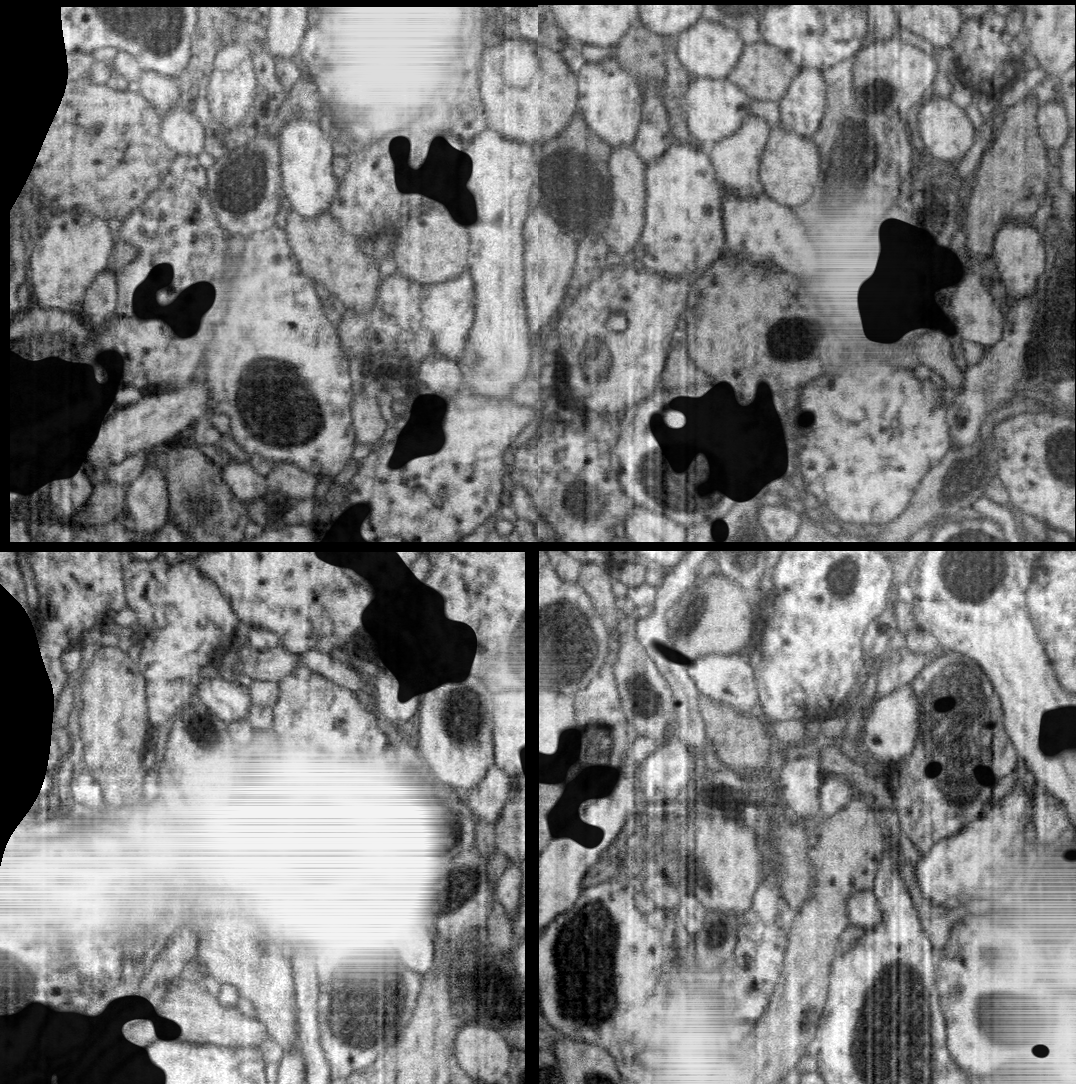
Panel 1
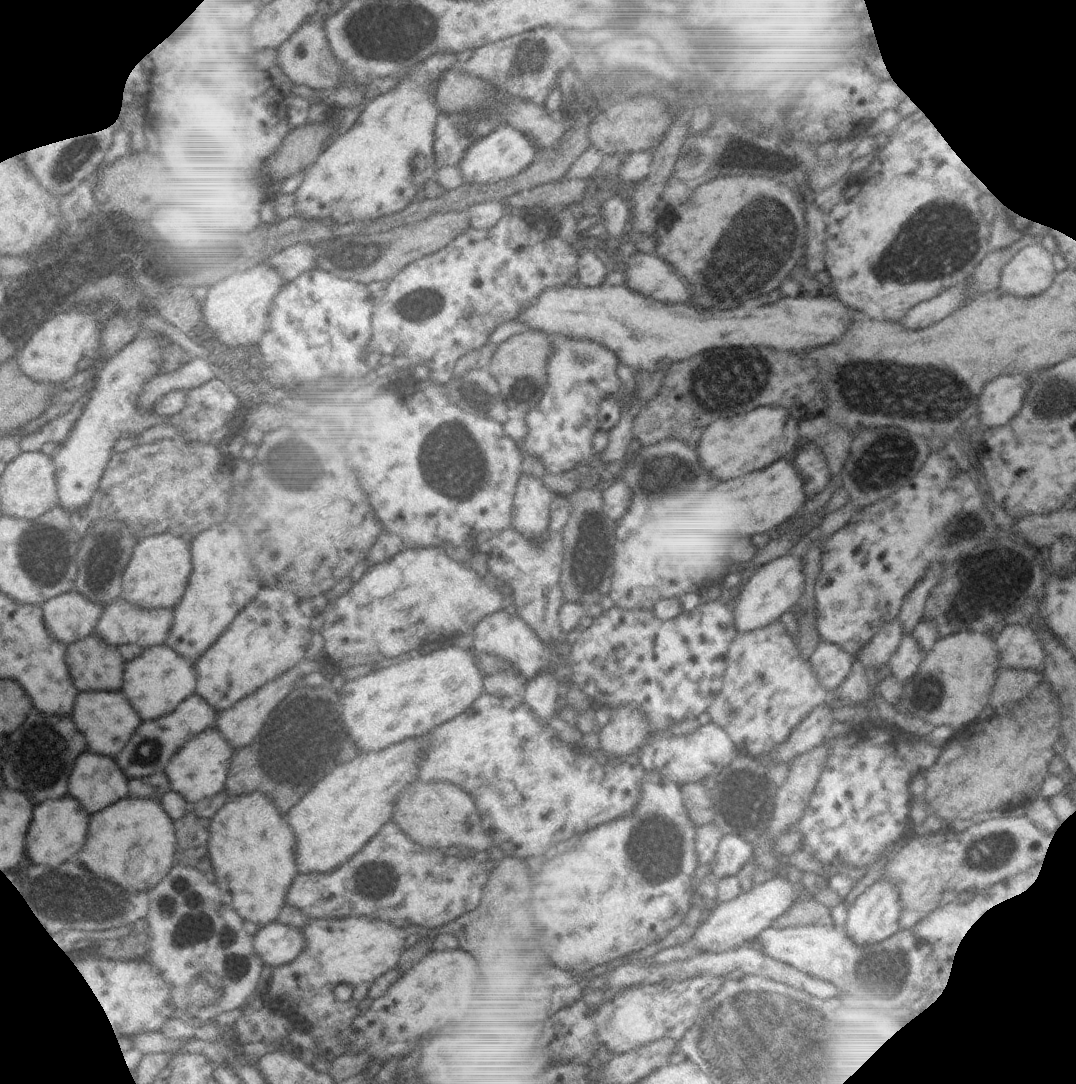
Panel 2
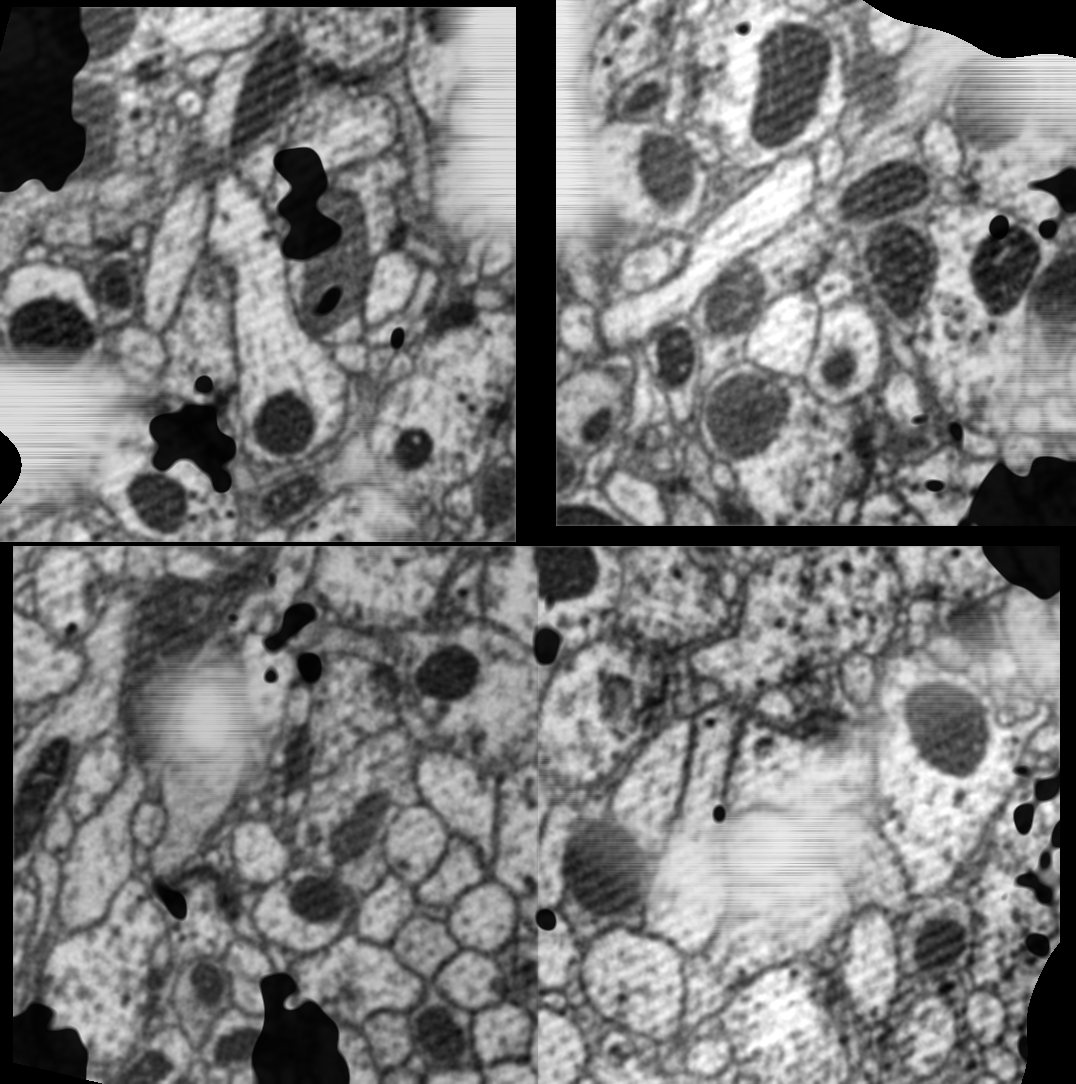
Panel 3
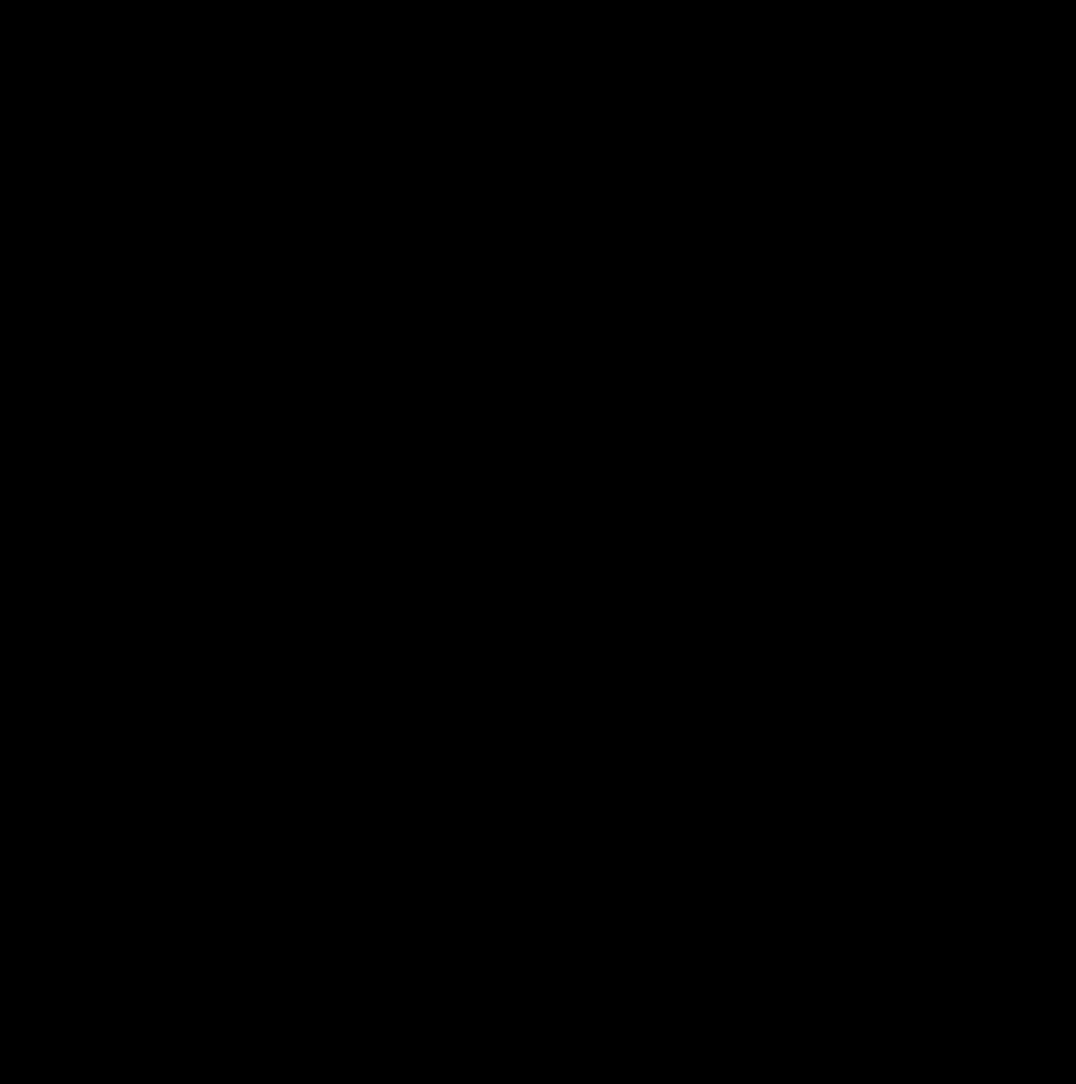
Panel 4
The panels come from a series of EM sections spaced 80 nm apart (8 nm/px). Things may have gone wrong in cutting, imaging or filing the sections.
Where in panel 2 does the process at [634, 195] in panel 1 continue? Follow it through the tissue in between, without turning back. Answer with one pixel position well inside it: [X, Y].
[240, 723]

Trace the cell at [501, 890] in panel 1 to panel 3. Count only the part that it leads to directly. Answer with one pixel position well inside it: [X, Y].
[830, 153]

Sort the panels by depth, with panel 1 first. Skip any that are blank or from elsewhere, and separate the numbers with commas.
1, 3, 2

